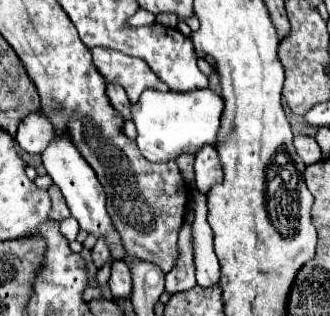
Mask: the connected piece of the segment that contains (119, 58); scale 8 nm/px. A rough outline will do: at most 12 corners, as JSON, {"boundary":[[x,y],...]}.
{"boundary":[[91,47],[105,79],[121,85],[133,103],[147,87],[169,89],[143,59]]}

